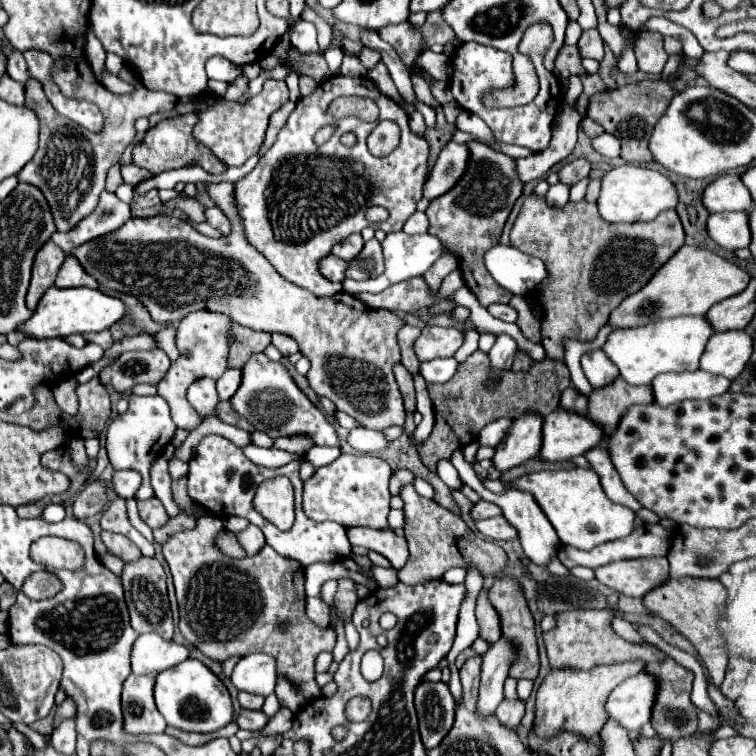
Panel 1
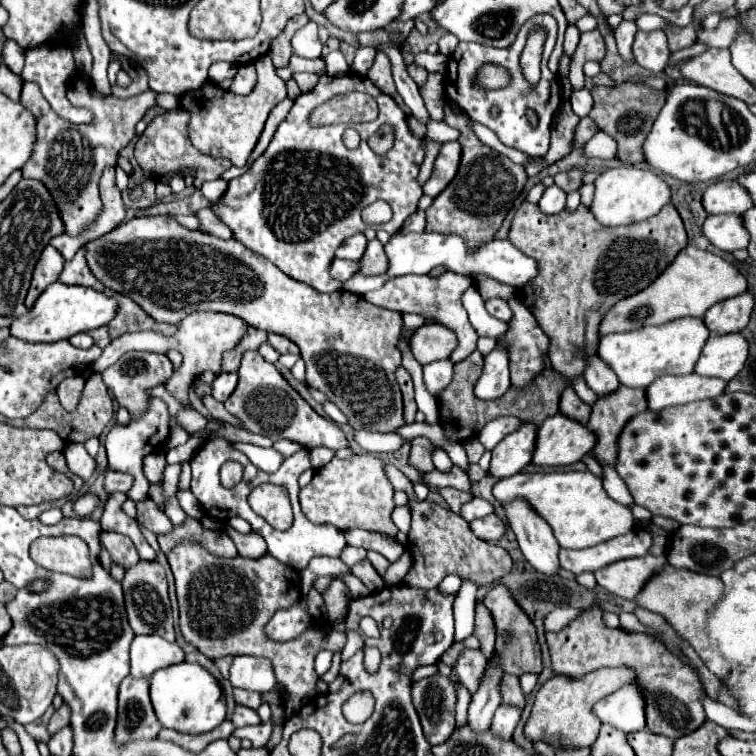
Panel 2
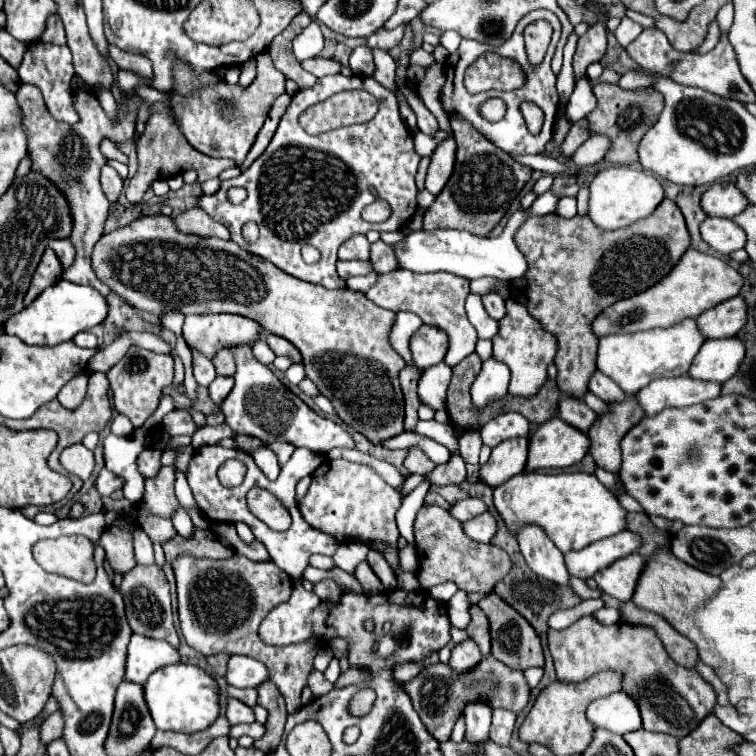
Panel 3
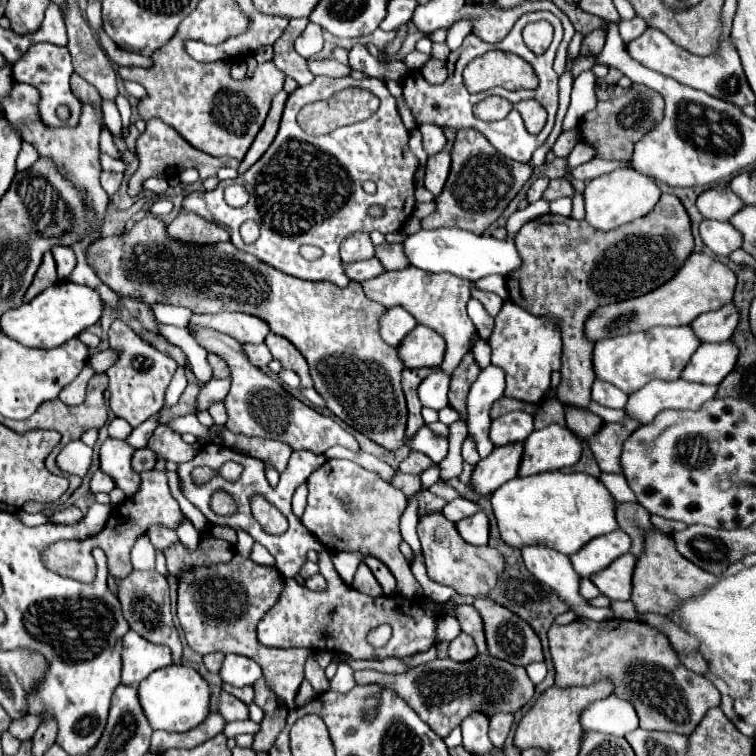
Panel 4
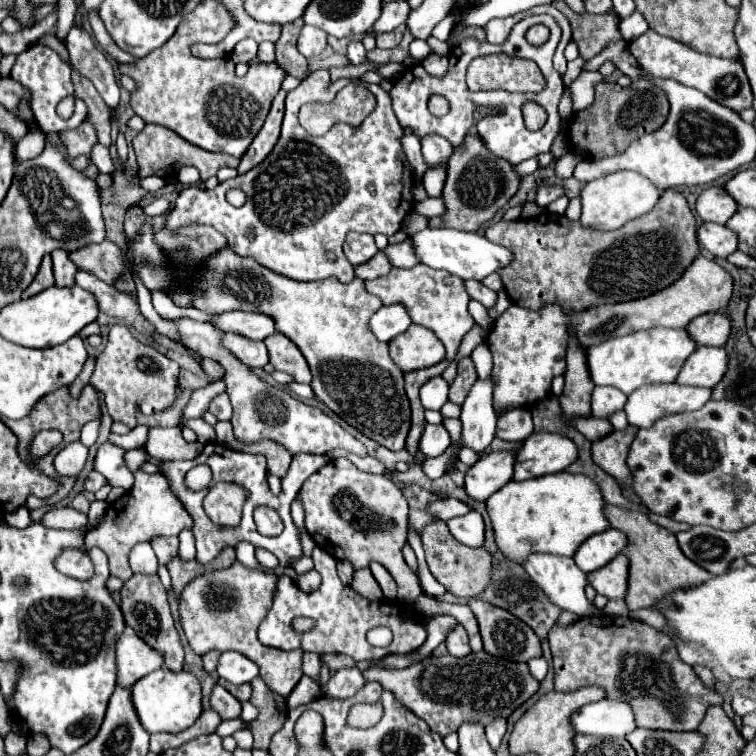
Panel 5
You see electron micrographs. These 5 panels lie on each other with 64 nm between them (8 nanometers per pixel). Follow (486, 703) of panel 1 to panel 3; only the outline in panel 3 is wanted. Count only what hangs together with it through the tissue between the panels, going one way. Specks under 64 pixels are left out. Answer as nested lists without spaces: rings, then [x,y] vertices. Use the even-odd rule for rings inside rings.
[[[478,700],[474,704],[468,704],[468,708],[464,710],[466,740],[472,744],[484,744],[488,740],[490,718],[492,718],[492,708],[486,702]]]

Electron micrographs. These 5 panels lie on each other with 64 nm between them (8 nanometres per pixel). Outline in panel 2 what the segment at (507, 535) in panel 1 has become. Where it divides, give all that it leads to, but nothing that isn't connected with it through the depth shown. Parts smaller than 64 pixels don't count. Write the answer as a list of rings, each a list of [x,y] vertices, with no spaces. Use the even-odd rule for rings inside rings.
[[[488,514],[484,518],[476,518],[470,522],[470,530],[486,542],[498,542],[504,534],[504,524],[496,514]]]

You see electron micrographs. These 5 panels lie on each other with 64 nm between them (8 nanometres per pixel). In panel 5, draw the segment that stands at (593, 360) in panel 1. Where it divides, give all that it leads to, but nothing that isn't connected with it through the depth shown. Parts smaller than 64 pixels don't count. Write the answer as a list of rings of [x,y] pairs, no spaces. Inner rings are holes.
[[[594,388],[592,392],[592,416],[608,420],[612,414],[620,412],[626,404],[626,394],[618,388]]]

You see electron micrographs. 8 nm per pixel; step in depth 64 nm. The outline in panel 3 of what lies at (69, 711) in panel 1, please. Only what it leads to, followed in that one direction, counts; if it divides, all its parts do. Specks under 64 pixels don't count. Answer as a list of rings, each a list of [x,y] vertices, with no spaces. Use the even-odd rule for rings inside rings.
[[[54,712],[40,726],[40,742],[44,746],[48,746],[52,740],[56,740],[60,736],[62,736],[62,716],[60,716],[60,712]]]

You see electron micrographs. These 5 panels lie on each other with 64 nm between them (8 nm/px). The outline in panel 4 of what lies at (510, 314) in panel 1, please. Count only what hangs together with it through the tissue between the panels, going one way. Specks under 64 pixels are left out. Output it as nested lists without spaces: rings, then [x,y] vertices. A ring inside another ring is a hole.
[[[472,286],[472,298],[480,300],[480,302],[482,302],[482,306],[486,308],[486,312],[488,312],[490,316],[496,316],[496,314],[500,312],[500,308],[502,308],[502,302],[504,302],[504,300],[502,300],[498,294],[478,290],[476,286]]]

